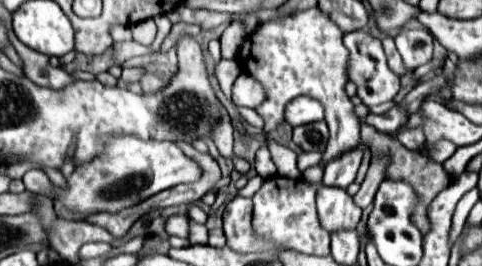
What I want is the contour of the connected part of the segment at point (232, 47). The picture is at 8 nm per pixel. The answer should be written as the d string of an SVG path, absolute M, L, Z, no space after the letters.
M231 22L223 34L221 34L221 56L233 60L237 56L237 48L241 48L241 42L247 38L245 28L241 22Z

